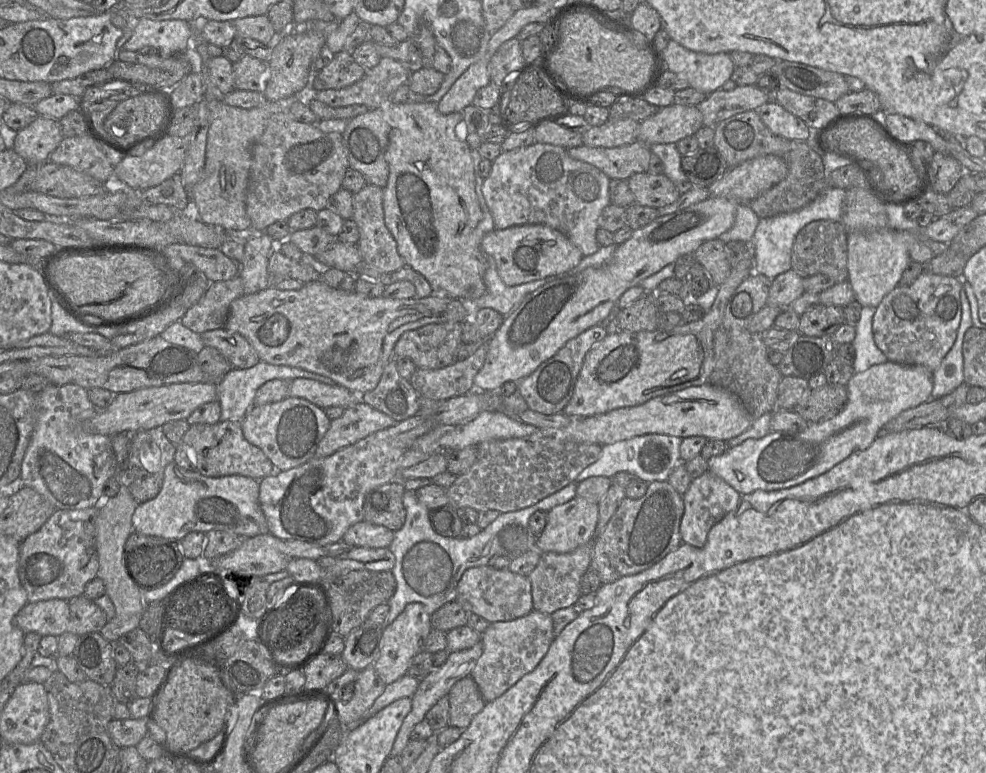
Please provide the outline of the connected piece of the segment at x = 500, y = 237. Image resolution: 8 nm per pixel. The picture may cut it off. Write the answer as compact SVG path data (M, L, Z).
M541 224L494 229L483 236L481 247L484 254L495 261L498 274L507 286L516 286L568 272L584 257L581 250L565 234Z

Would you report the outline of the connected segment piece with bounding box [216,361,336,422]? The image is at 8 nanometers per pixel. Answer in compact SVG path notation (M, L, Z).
M260 361L247 369L232 368L221 380L217 382L218 401L221 406L220 421L241 421L254 405L257 390L266 382L273 379L294 380L296 378L310 378L329 385L336 383L328 377L309 372L300 368L286 365L274 365Z

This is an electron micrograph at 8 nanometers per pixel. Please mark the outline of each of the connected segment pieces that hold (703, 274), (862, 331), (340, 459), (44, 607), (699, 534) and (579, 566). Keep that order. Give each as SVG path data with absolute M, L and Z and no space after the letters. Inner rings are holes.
M685 255L674 262L674 277L689 291L690 298L698 298L714 286L709 274L692 255Z
M863 307L860 319L856 325L856 336L852 342L855 349L853 363L854 373L860 373L873 365L888 361L885 354L877 347L872 332L875 307Z
M473 390L465 395L450 398L448 400L442 401L440 412L437 415L436 419L426 419L419 415L414 415L401 422L397 422L392 427L380 430L370 436L367 436L359 440L358 442L352 445L344 447L343 449L335 452L334 454L330 456L327 456L324 458L312 458L307 463L291 468L289 470L285 470L285 471L274 470L274 472L271 475L259 480L259 502L260 502L261 509L265 515L267 524L268 524L269 533L280 538L281 540L300 540L300 541L305 541L309 543L319 544L322 546L326 546L326 545L341 541L344 533L348 530L349 527L356 524L357 522L364 520L363 504L364 504L364 499L365 499L366 494L372 489L380 485L386 484L388 482L391 482L394 479L398 478L400 459L402 455L414 444L415 440L418 437L426 434L433 427L438 426L438 425L460 425L460 424L463 424L472 420L482 411L501 410L501 409L494 409L494 395L490 395L490 393L495 393L495 392L479 392L479 391Z
M63 599L28 602L15 617L15 625L25 634L35 632L42 637L60 636L68 631L69 622L69 603Z
M707 471L692 480L683 497L684 514L680 526L682 542L702 548L707 541L711 528L737 507L741 494L722 478Z
M594 539L568 553L542 553L537 566L528 576L531 583L533 610L551 615L556 610L573 606L581 596L580 581L590 567Z

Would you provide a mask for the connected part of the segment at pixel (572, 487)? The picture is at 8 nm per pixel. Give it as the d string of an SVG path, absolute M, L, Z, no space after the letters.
M571 482L532 506L500 513L492 523L471 538L445 537L437 533L430 522L430 510L419 502L415 491L405 490L405 523L399 530L394 531L393 541L389 546L395 556L395 564L391 571L396 580L396 590L388 601L389 612L382 624L383 627L390 625L409 603L423 604L427 613L431 615L444 604L456 600L457 585L467 569L488 565L493 556L507 557L512 561L530 550L537 549L537 537L529 528L531 515L539 510L549 512L555 506L570 501L576 497L577 485L577 482Z

